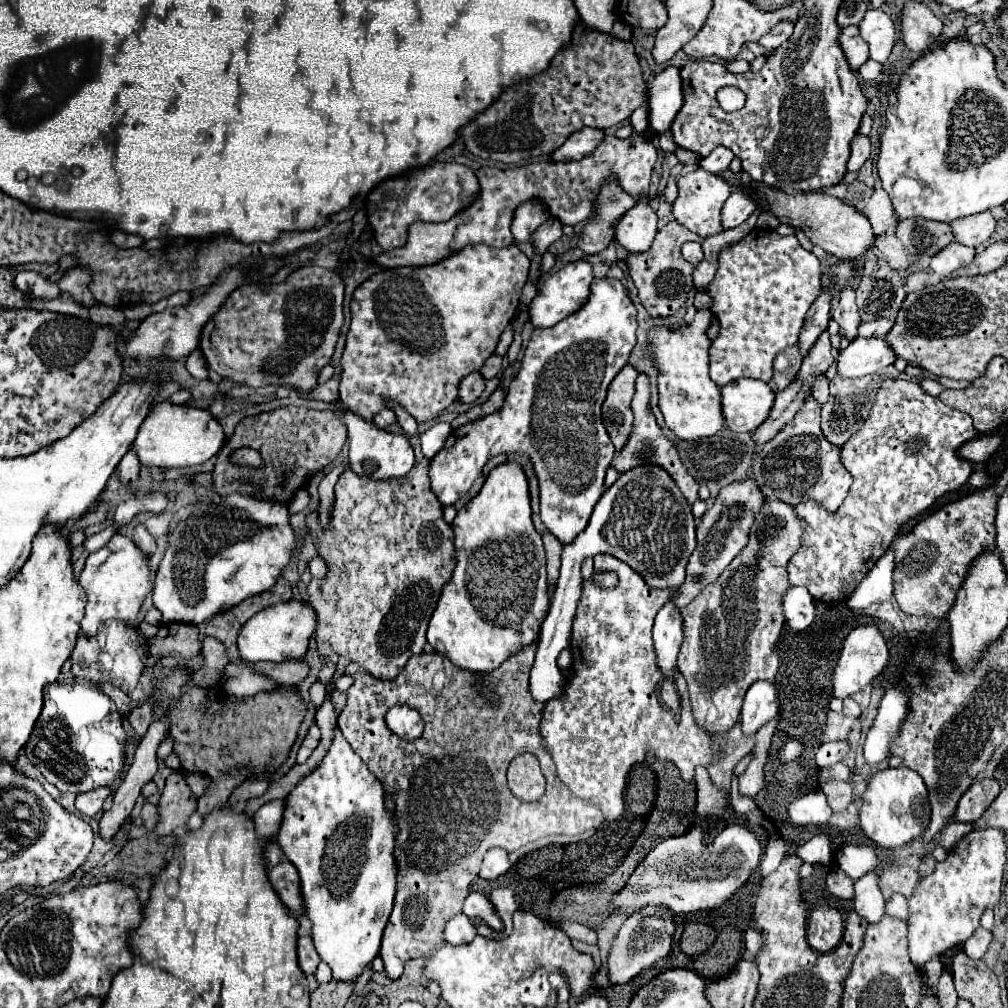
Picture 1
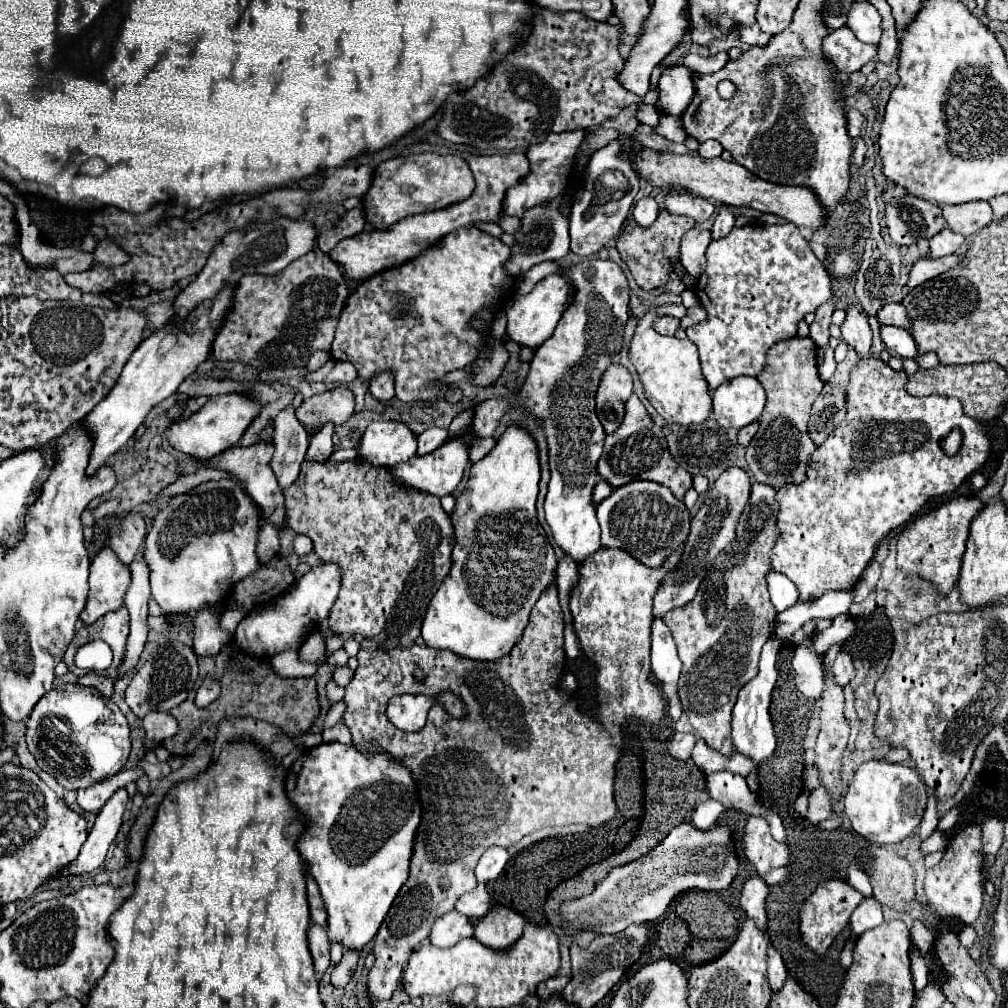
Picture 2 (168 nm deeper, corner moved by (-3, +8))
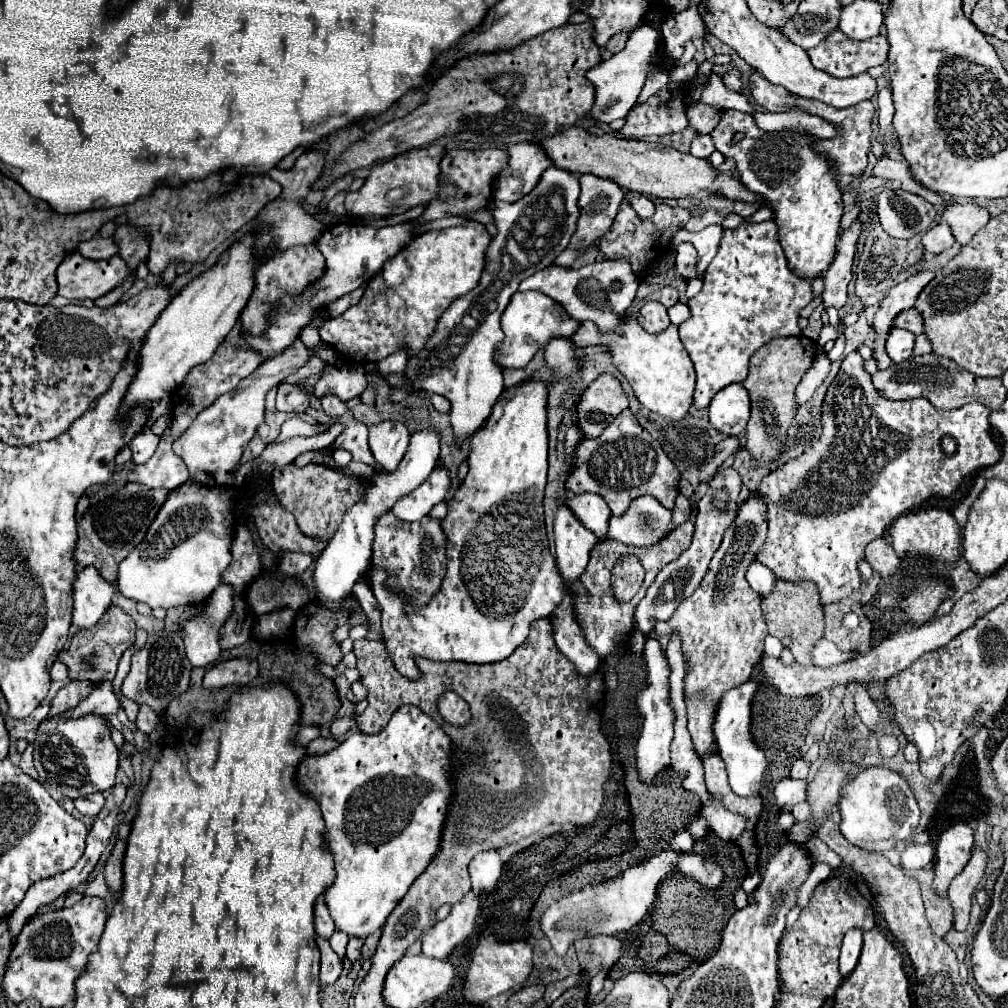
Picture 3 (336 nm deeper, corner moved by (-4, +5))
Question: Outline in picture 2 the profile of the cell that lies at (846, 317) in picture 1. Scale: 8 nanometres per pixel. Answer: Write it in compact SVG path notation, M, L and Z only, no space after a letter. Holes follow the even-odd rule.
M850 305L848 311L846 311L846 321L842 325L842 339L858 353L858 359L860 359L858 365L850 371L850 381L848 381L848 387L846 387L846 397L848 397L848 401L846 401L846 417L844 417L844 421L840 421L840 425L834 429L834 433L830 433L830 437L816 449L814 457L810 457L810 465L806 467L806 481L802 481L798 485L782 485L782 489L776 491L780 511L778 511L778 541L774 541L774 549L772 549L772 557L770 557L772 559L772 569L782 573L782 575L786 575L796 585L796 589L800 593L800 601L816 601L826 591L850 591L850 589L854 589L854 585L860 581L862 571L872 561L876 545L894 527L906 523L930 497L938 497L942 493L954 491L970 473L974 473L976 469L980 469L988 461L990 451L992 451L988 427L984 423L980 423L980 421L974 421L974 419L966 417L958 399L954 399L954 397L936 397L936 395L910 397L906 393L906 389L904 389L904 383L906 383L908 375L904 371L898 371L898 373L892 371L888 365L884 365L884 361L880 361L880 359L870 355L872 331L870 331L870 325L868 325L868 317L862 315L862 309L858 305ZM954 427L958 427L962 431L962 447L960 447L960 451L956 455L950 457L950 455L946 455L942 451L942 441Z

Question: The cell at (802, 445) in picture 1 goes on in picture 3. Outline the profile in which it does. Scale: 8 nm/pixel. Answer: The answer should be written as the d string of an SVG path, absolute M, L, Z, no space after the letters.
M787 336L787 338L775 338L755 356L751 356L749 364L749 376L743 382L743 386L751 394L751 420L745 428L745 448L751 454L751 466L755 470L771 468L773 462L787 452L785 440L787 430L797 414L797 402L795 402L795 388L803 380L805 372L813 366L817 346L811 338L805 336Z

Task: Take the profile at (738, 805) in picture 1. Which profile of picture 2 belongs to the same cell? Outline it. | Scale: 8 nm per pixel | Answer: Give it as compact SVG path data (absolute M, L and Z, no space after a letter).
M712 799L700 802L692 815L692 824L702 831L709 830L724 811L724 806Z

